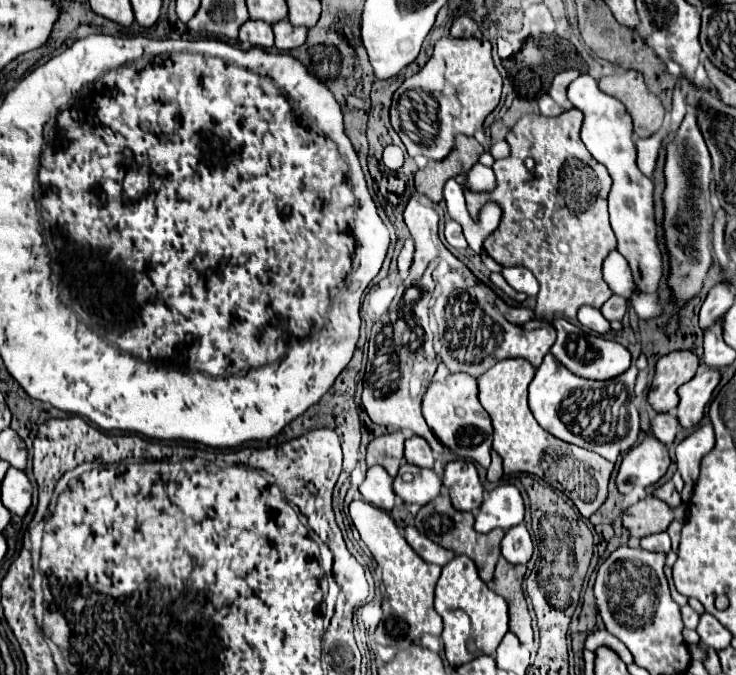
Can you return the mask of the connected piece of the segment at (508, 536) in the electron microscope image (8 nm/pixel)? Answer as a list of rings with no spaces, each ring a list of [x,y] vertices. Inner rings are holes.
[[[518,524],[506,530],[504,540],[502,540],[502,556],[510,564],[526,564],[532,556],[532,550],[534,550],[532,538],[524,524]]]

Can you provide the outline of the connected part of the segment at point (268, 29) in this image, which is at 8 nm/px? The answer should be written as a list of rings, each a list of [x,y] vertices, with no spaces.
[[[248,20],[240,28],[240,42],[250,44],[252,48],[272,48],[274,46],[272,26],[260,20]]]

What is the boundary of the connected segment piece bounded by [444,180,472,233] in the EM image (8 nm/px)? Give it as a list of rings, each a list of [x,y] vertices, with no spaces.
[[[448,180],[446,182],[446,186],[444,186],[444,200],[446,200],[446,210],[448,210],[448,216],[452,218],[452,220],[456,220],[458,224],[460,224],[463,228],[463,233],[464,233],[464,228],[468,230],[468,226],[470,226],[470,222],[472,222],[472,218],[466,210],[466,204],[464,204],[464,194],[462,194],[462,188],[454,182],[454,180]]]

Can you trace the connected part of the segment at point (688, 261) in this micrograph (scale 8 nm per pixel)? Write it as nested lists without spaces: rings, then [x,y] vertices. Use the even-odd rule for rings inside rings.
[[[688,112],[676,132],[676,136],[668,142],[666,152],[666,190],[664,190],[664,230],[666,230],[666,246],[670,252],[670,288],[672,296],[676,298],[676,310],[684,306],[690,298],[694,298],[706,272],[712,264],[712,220],[714,220],[714,206],[710,200],[710,154],[704,144],[702,132],[696,122],[696,114]]]

